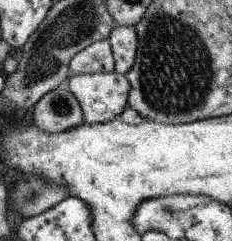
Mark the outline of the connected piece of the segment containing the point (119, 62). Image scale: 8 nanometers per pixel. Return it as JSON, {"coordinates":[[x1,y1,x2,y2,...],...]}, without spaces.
{"coordinates":[[115,25,108,36,114,62,114,72,124,75,133,66,136,49,136,34,133,26]]}

